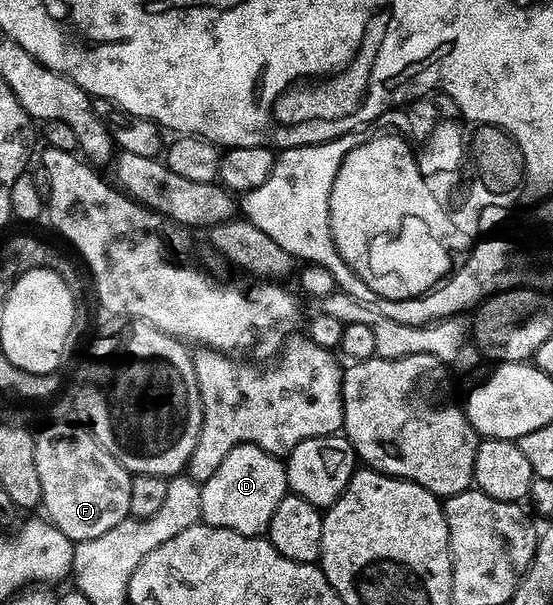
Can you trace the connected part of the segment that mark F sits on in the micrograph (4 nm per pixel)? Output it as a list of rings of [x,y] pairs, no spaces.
[[[82,425],[47,426],[35,434],[35,459],[37,476],[41,479],[42,509],[47,509],[46,517],[51,525],[71,539],[72,543],[93,540],[101,532],[109,532],[121,520],[129,516],[129,488],[132,475],[91,435],[91,431]]]

